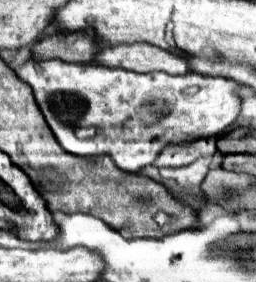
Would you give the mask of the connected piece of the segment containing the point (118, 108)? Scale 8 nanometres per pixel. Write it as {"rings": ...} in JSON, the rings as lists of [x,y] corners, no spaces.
{"rings":[[[30,58],[16,74],[32,88],[50,130],[66,152],[84,158],[108,154],[124,172],[138,172],[154,164],[156,156],[168,144],[218,136],[240,112],[240,84],[196,72],[182,76],[170,76],[166,72],[136,74],[96,64],[40,62]]]}

